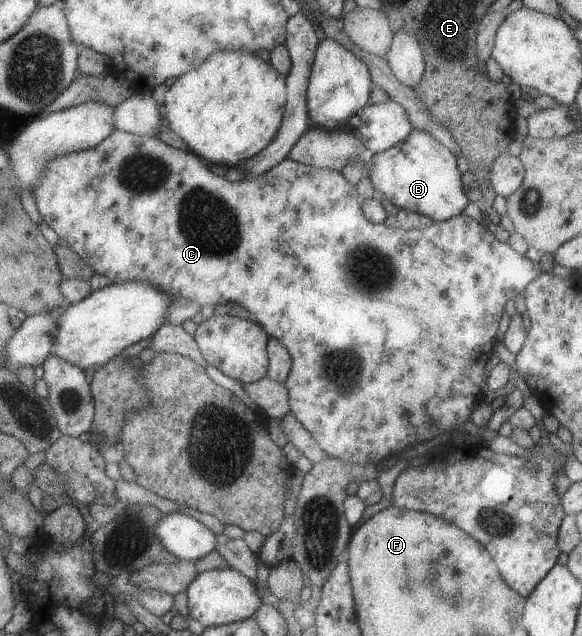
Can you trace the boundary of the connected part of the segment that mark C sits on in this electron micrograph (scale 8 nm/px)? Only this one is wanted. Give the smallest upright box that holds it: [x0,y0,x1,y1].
[34,129,545,465]

